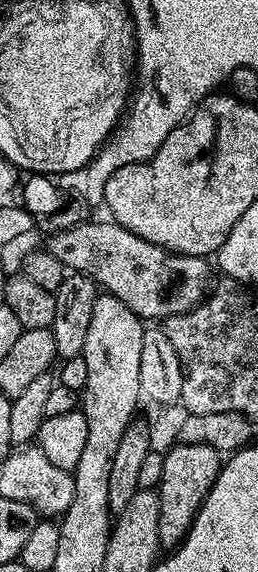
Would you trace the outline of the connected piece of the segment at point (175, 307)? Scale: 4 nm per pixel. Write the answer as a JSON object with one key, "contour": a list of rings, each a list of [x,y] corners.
{"contour":[[[114,222],[79,223],[65,227],[64,232],[53,233],[45,244],[46,251],[51,252],[64,269],[89,277],[106,295],[125,302],[125,306],[144,321],[162,322],[168,316],[187,312],[208,295],[211,268],[204,257],[183,256],[180,252],[158,248]]]}

